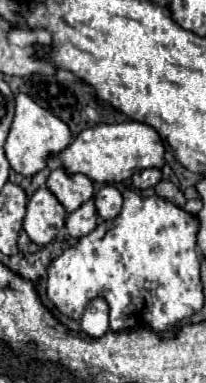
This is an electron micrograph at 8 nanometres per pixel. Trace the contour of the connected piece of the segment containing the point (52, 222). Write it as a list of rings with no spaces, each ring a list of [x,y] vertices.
[[[37,189],[27,203],[23,229],[37,245],[51,243],[65,227],[65,209],[49,189]]]

